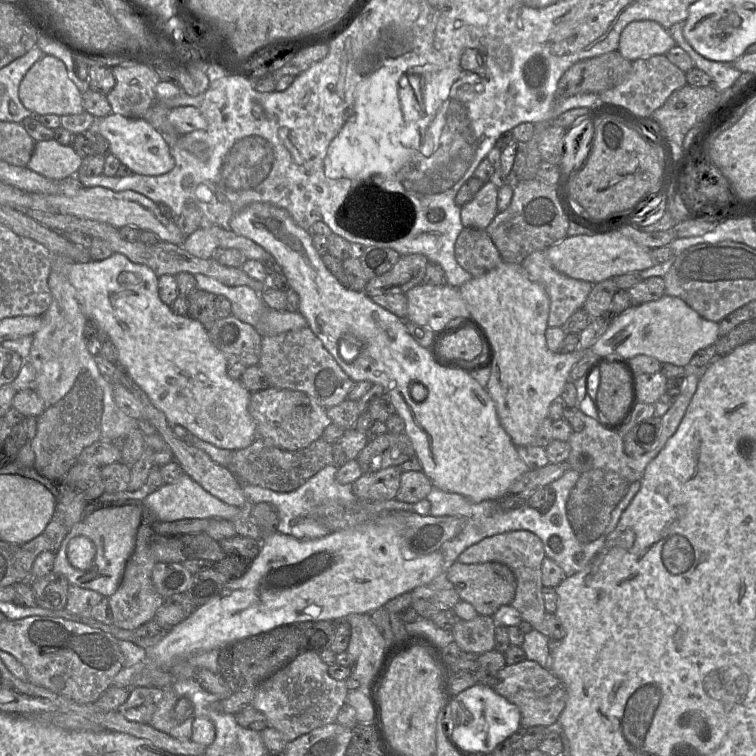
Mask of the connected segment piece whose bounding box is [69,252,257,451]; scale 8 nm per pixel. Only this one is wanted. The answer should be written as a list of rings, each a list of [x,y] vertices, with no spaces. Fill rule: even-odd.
[[[117,252],[101,261],[74,263],[69,273],[88,320],[106,333],[117,348],[117,364],[148,394],[172,425],[184,426],[189,434],[219,448],[231,451],[246,448],[257,438],[256,423],[248,410],[251,392],[239,380],[228,376],[228,359],[211,342],[204,326],[188,315],[175,314],[160,299],[158,279],[148,266],[132,262]]]

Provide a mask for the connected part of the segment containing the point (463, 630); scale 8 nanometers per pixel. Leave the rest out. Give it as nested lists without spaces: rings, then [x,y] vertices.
[[[478,615],[473,620],[459,619],[451,632],[463,652],[481,655],[495,647],[496,625],[492,616]]]

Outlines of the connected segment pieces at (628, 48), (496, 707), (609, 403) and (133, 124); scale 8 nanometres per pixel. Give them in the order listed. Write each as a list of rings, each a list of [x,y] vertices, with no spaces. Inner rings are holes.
[[[651,20],[629,23],[621,32],[618,51],[629,61],[665,55],[676,43],[660,24]]]
[[[477,683],[446,699],[449,703],[447,732],[450,741],[465,752],[491,753],[499,743],[521,729],[519,708],[496,693],[492,687]]]
[[[615,362],[604,363],[599,370],[600,384],[595,403],[600,422],[617,425],[629,406],[629,375],[623,365]]]
[[[110,113],[100,119],[99,133],[108,141],[109,152],[135,174],[158,176],[171,171],[175,166],[168,143],[144,118],[127,118]]]

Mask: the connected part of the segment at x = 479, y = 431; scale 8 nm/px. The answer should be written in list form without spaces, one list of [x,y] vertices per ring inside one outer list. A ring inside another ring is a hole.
[[[264,202],[251,203],[233,216],[230,229],[260,245],[274,258],[290,287],[299,295],[298,311],[343,371],[354,382],[370,381],[384,387],[396,413],[404,420],[404,432],[411,440],[422,471],[431,480],[433,488],[458,493],[471,502],[498,500],[508,493],[517,478],[530,470],[520,458],[518,446],[502,427],[487,389],[471,374],[437,365],[427,348],[419,345],[409,334],[405,320],[374,303],[364,291],[353,291],[343,286],[325,266],[313,245],[311,233],[300,227],[285,209]],[[414,382],[427,388],[427,397],[422,401],[411,397],[410,386]]]

